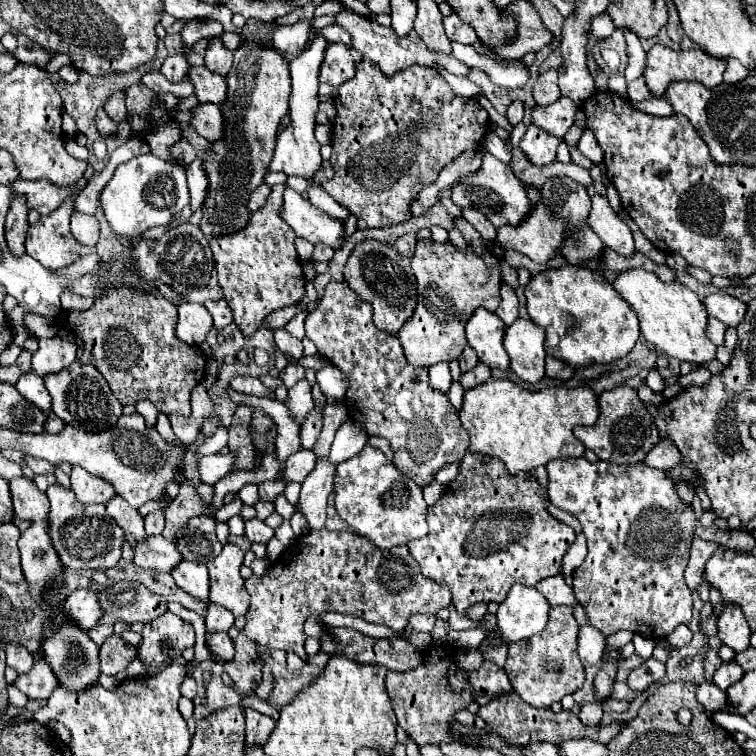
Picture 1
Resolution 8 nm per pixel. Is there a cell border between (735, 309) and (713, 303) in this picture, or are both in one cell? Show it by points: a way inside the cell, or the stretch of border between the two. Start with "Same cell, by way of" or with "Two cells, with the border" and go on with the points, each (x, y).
Same cell, by way of (724, 302)

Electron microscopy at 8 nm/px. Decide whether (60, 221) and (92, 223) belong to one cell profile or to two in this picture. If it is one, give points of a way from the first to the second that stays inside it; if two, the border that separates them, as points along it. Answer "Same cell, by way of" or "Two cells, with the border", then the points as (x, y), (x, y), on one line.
Two cells, with the border (75, 210), (72, 213), (72, 216), (70, 217), (72, 235), (76, 238), (77, 242), (81, 243), (81, 245), (85, 245), (86, 247), (93, 249)

